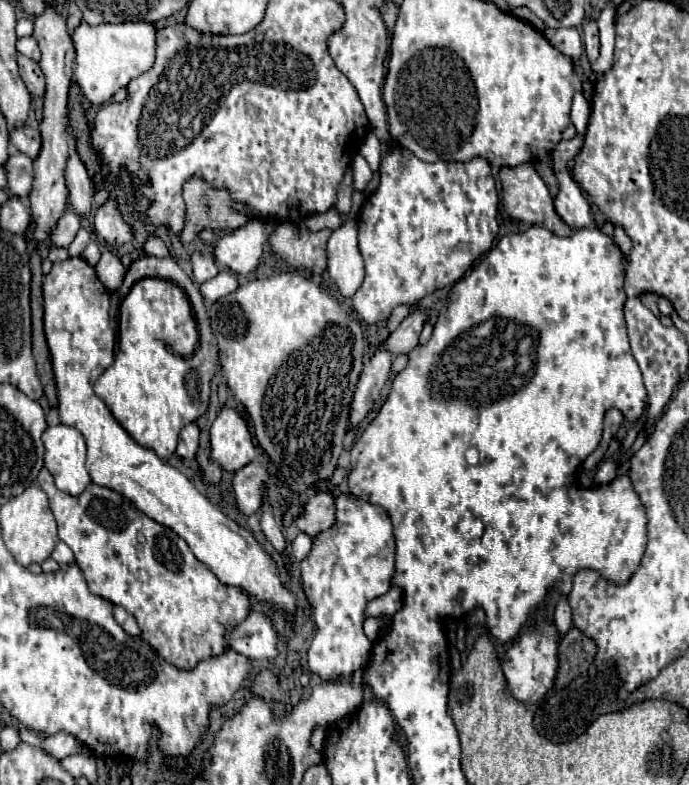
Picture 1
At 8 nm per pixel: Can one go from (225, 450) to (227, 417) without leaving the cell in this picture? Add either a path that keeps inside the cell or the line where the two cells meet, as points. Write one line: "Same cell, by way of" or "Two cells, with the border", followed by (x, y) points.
Same cell, by way of (227, 447)

